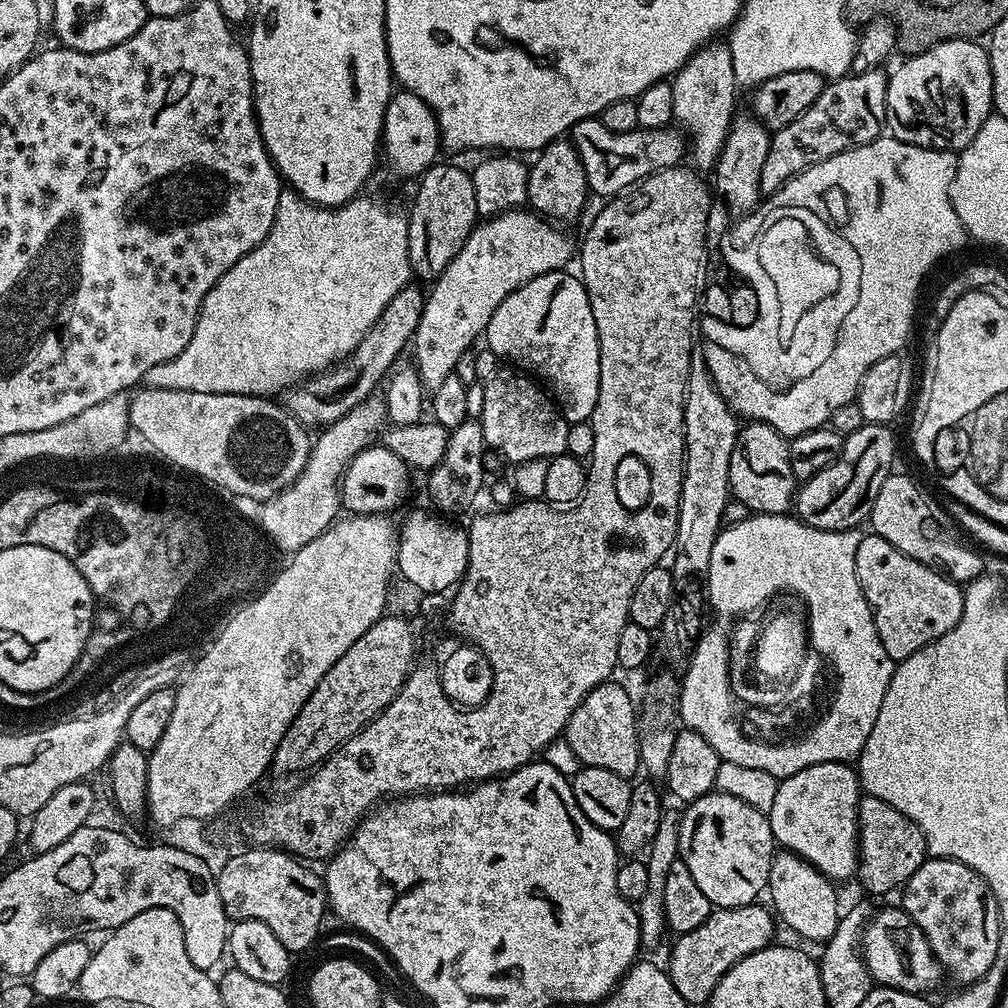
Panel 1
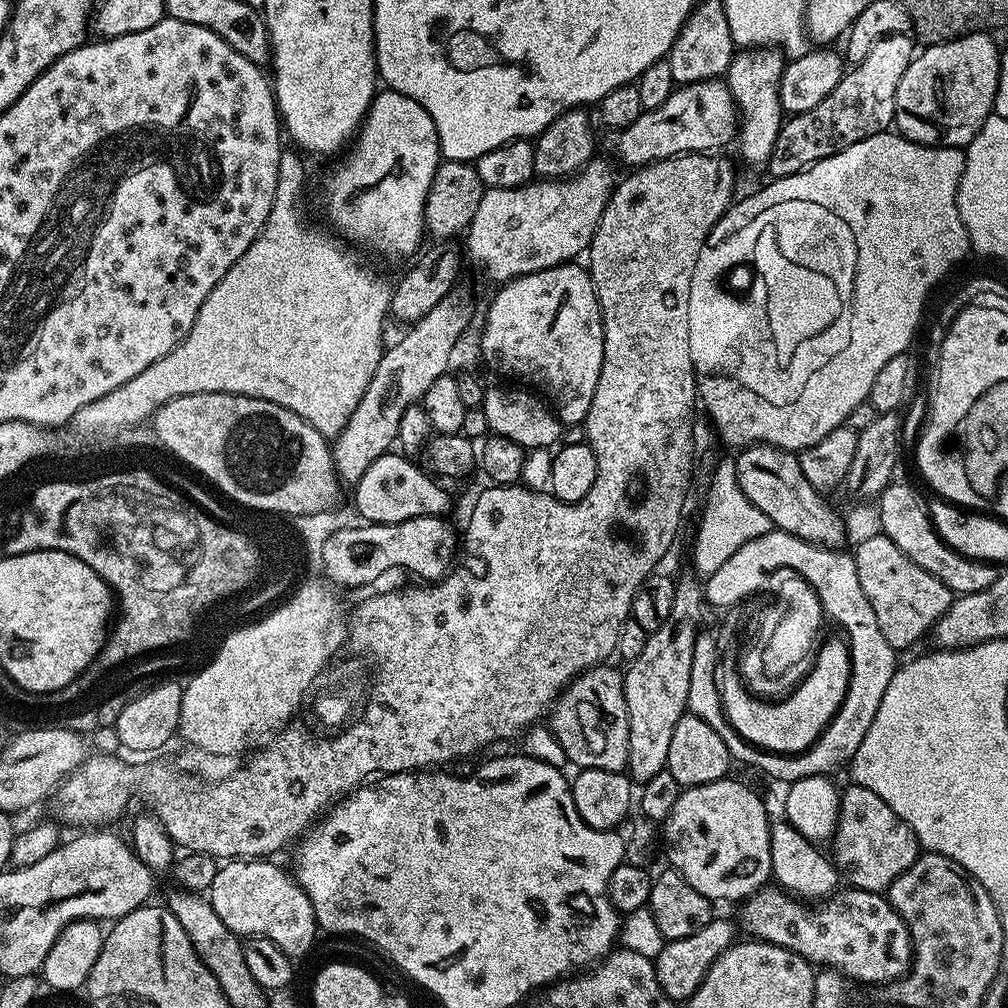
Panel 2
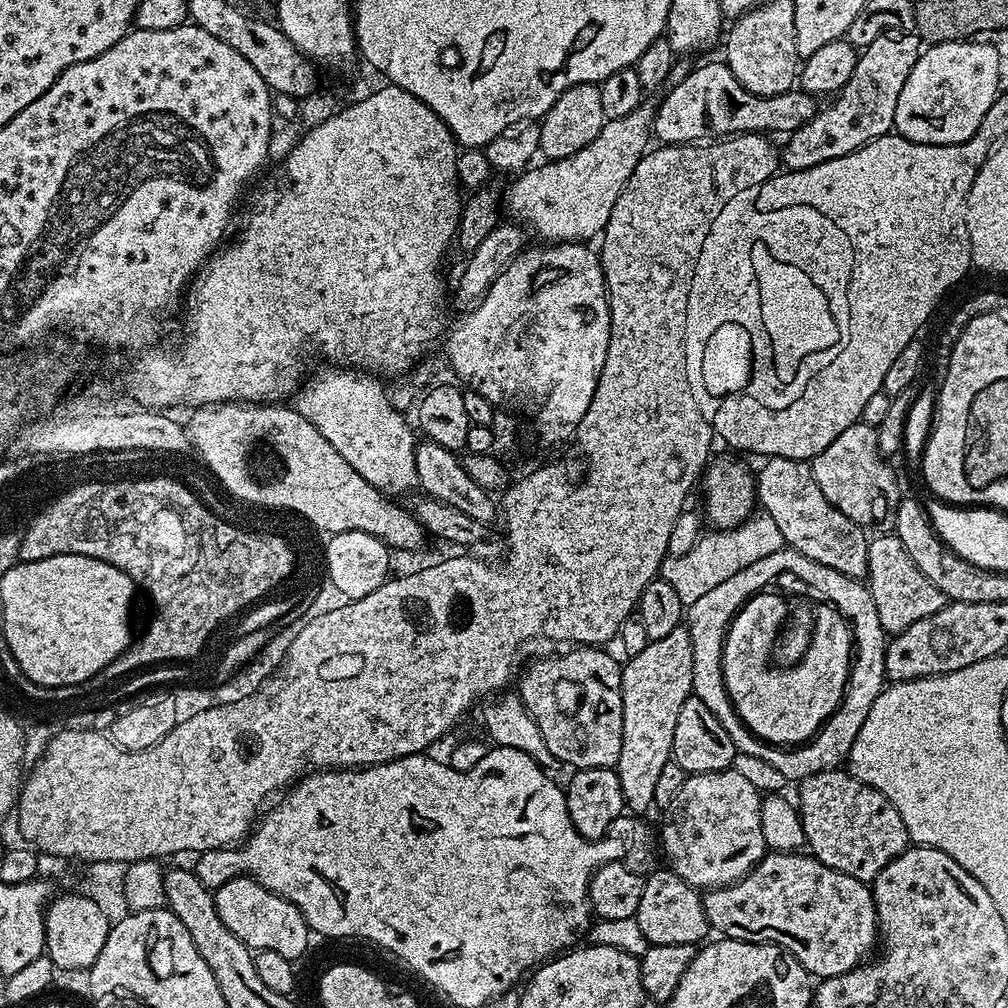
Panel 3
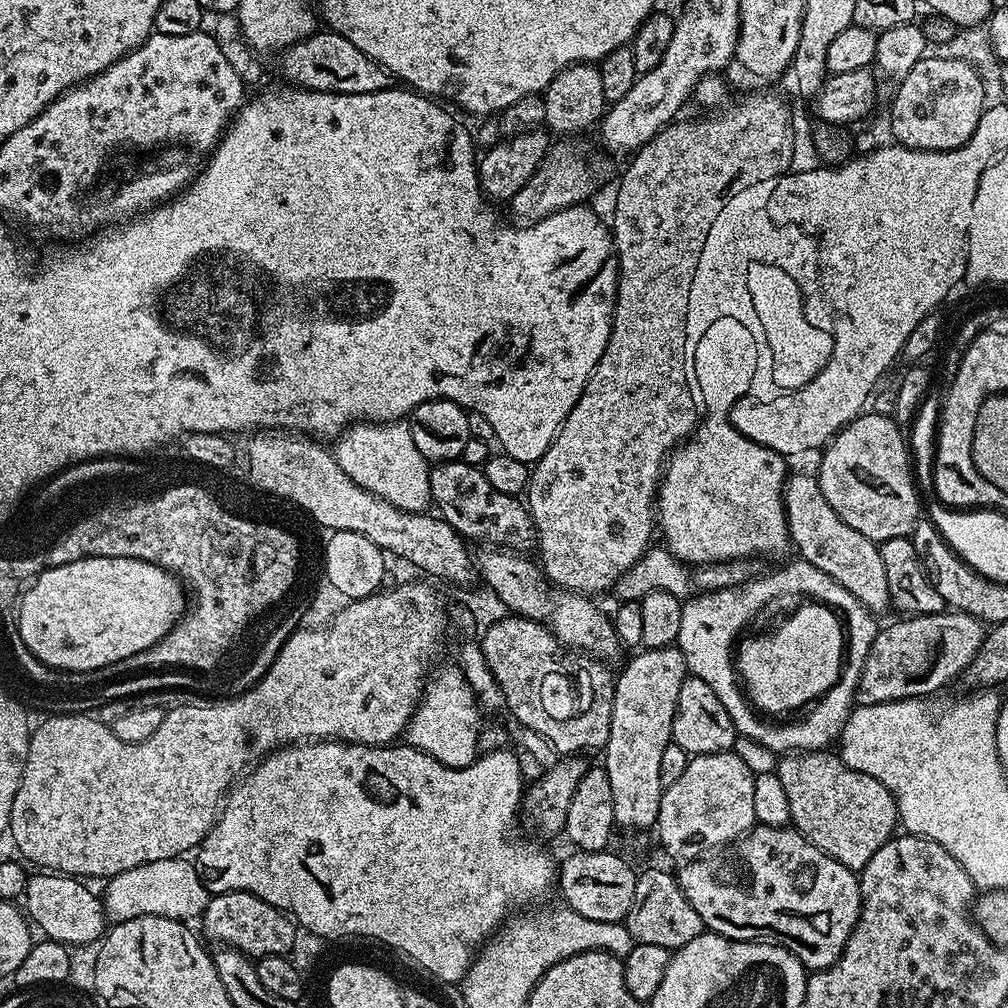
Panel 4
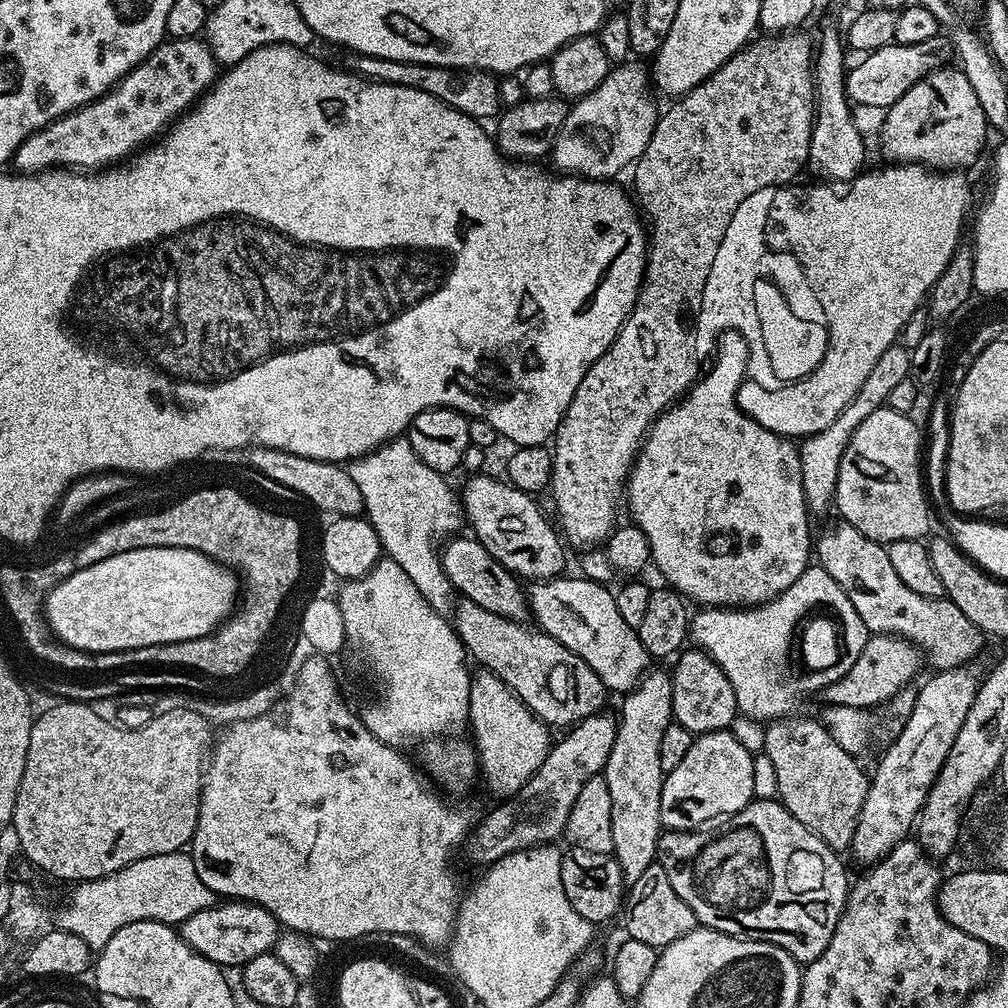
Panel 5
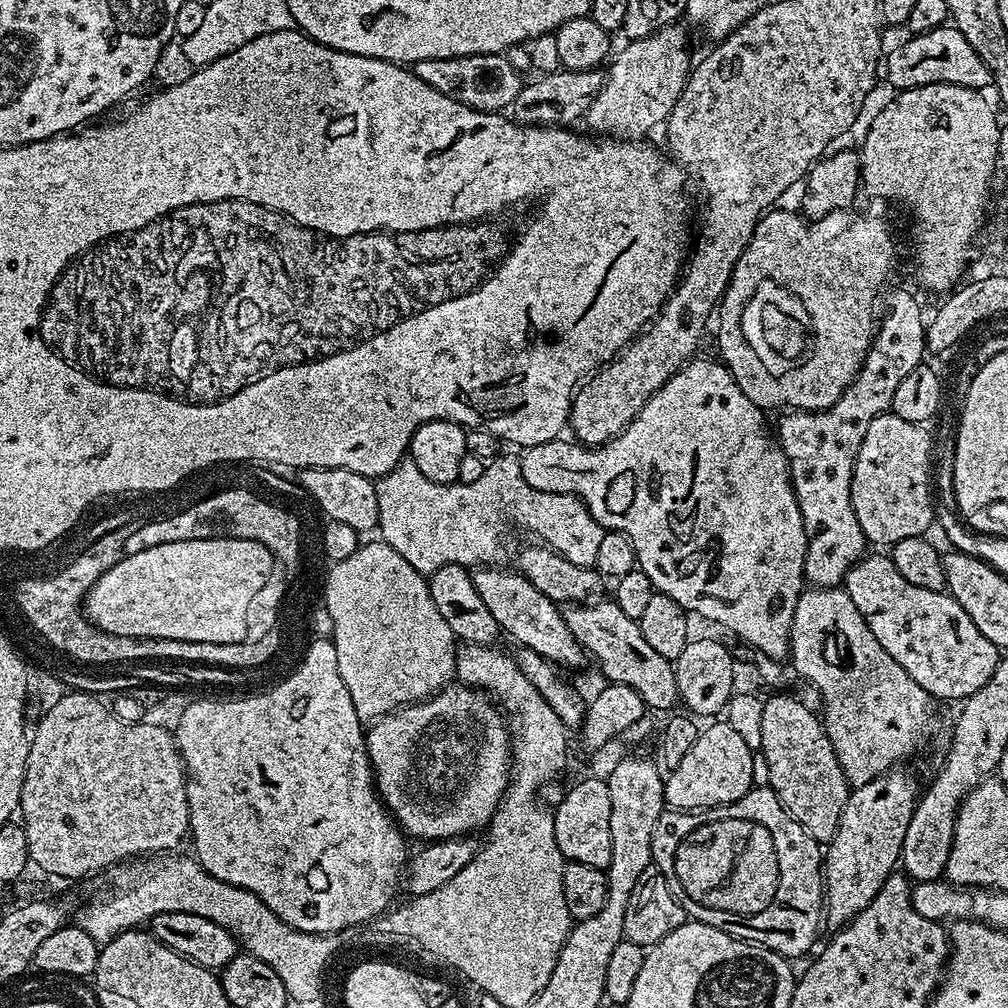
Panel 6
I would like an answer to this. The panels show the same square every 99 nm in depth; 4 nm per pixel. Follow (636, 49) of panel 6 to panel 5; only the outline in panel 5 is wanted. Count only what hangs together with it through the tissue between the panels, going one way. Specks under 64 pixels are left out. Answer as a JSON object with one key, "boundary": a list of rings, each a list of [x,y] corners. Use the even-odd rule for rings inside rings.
{"boundary":[[[628,60],[615,65],[609,69],[598,90],[575,101],[569,107],[566,122],[562,122],[562,130],[558,130],[550,153],[550,161],[552,160],[557,173],[582,176],[585,180],[611,181],[614,178],[612,176],[625,167],[625,170],[631,167],[640,159],[653,136],[653,127],[659,120],[659,113],[653,100],[644,94],[646,86],[649,87],[650,84],[647,67],[638,63],[640,62],[636,60]]]}

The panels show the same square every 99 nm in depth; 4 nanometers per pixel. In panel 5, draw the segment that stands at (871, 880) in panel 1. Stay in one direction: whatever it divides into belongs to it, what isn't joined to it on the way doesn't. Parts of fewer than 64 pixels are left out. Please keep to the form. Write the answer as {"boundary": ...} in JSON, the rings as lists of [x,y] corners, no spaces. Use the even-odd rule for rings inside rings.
{"boundary":[[[798,715],[773,720],[764,728],[762,752],[769,756],[771,765],[774,766],[774,775],[777,778],[776,795],[780,803],[786,810],[790,810],[790,814],[794,814],[794,818],[798,818],[798,822],[802,822],[802,826],[822,838],[822,842],[826,842],[826,846],[833,852],[840,854],[843,853],[843,848],[844,851],[851,849],[854,826],[858,822],[862,802],[866,802],[870,776],[867,771],[864,773],[860,769],[860,764],[856,761],[859,759],[853,753],[842,750],[842,746],[838,746],[838,742],[830,738],[819,719],[803,720]]]}

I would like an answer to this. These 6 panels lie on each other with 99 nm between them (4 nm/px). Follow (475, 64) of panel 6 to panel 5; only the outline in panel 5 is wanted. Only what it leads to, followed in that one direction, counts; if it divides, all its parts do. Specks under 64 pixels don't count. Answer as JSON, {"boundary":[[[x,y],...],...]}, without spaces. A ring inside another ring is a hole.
{"boundary":[[[352,54],[347,57],[347,67],[357,76],[365,80],[375,80],[377,84],[390,86],[410,86],[410,90],[422,90],[422,94],[430,94],[442,102],[446,102],[459,112],[473,118],[495,117],[501,111],[499,100],[500,81],[493,73],[475,70],[457,70],[442,66],[426,66],[418,62],[398,62],[390,58],[374,58]]]}

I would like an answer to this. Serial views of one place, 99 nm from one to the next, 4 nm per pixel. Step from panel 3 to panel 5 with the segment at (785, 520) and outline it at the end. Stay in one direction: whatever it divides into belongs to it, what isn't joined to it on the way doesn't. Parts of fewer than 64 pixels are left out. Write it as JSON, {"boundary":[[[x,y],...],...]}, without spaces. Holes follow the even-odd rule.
{"boundary":[[[843,522],[837,523],[837,528],[832,528],[829,532],[824,532],[815,537],[814,540],[814,556],[819,567],[826,570],[826,574],[830,574],[830,578],[834,578],[834,582],[838,582],[838,586],[842,586],[842,590],[846,594],[846,598],[850,598],[850,602],[854,606],[854,610],[858,610],[858,618],[862,618],[865,628],[872,634],[883,634],[886,636],[900,636],[904,640],[909,640],[917,650],[922,653],[923,659],[926,661],[929,669],[946,672],[951,668],[962,668],[973,663],[972,660],[980,652],[980,647],[986,641],[985,633],[974,626],[974,622],[970,622],[970,618],[966,618],[966,614],[962,614],[962,610],[958,610],[958,606],[954,606],[954,602],[947,598],[926,598],[922,594],[914,594],[912,590],[898,578],[898,574],[894,571],[894,566],[890,563],[890,554],[887,547],[878,540],[866,538],[854,526]]]}

